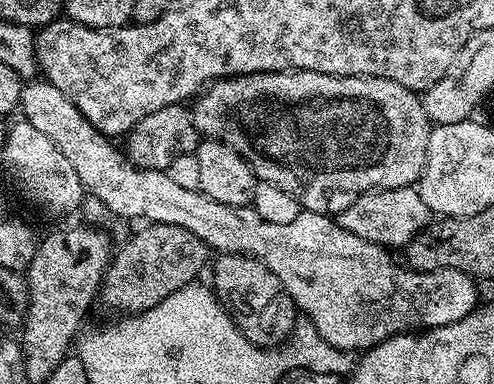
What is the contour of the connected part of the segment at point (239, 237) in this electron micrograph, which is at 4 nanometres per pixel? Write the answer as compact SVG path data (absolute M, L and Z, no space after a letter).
M32 78L21 87L18 112L31 126L42 130L62 154L66 154L67 161L74 166L75 173L81 179L85 193L90 194L91 198L93 196L94 199L101 200L114 215L129 216L132 220L140 220L139 222L182 226L182 230L190 230L190 234L198 237L211 251L213 248L213 253L237 252L243 256L256 257L269 268L274 278L278 278L286 294L290 294L290 298L296 303L297 309L303 315L304 312L308 315L307 323L316 328L318 334L322 334L322 338L330 342L330 346L340 348L346 353L356 354L373 348L388 337L399 336L409 330L427 330L457 324L478 307L477 281L462 270L439 268L433 272L419 272L403 263L395 264L392 261L393 253L384 245L366 242L356 234L350 234L333 217L331 220L331 215L301 210L298 218L293 218L291 222L266 222L251 206L214 202L198 190L177 186L170 180L167 171L159 172L134 166L128 161L127 155L121 149L119 152L109 137L90 126L90 122L86 122L84 115L74 106L74 102L70 102L70 98L66 98L62 90L58 90L58 86L48 80Z

